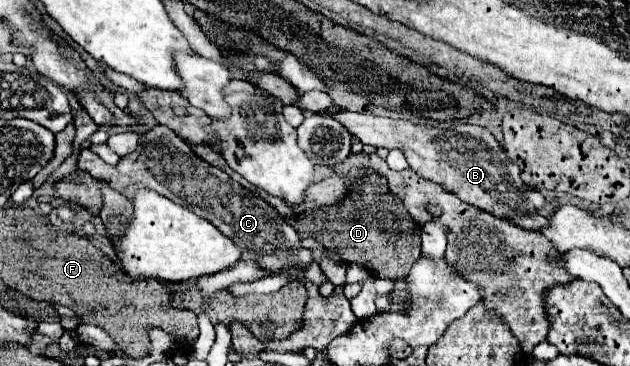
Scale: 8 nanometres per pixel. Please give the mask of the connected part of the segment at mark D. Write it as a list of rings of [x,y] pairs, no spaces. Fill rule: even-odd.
[[[350,154],[348,160],[334,166],[334,172],[352,178],[350,192],[334,206],[288,218],[290,224],[298,230],[302,240],[318,240],[326,250],[334,250],[344,262],[358,262],[376,278],[404,280],[408,268],[420,258],[420,226],[410,218],[400,198],[390,192],[386,178],[376,170],[370,170],[368,154]],[[360,170],[366,170],[366,176],[358,176]]]

